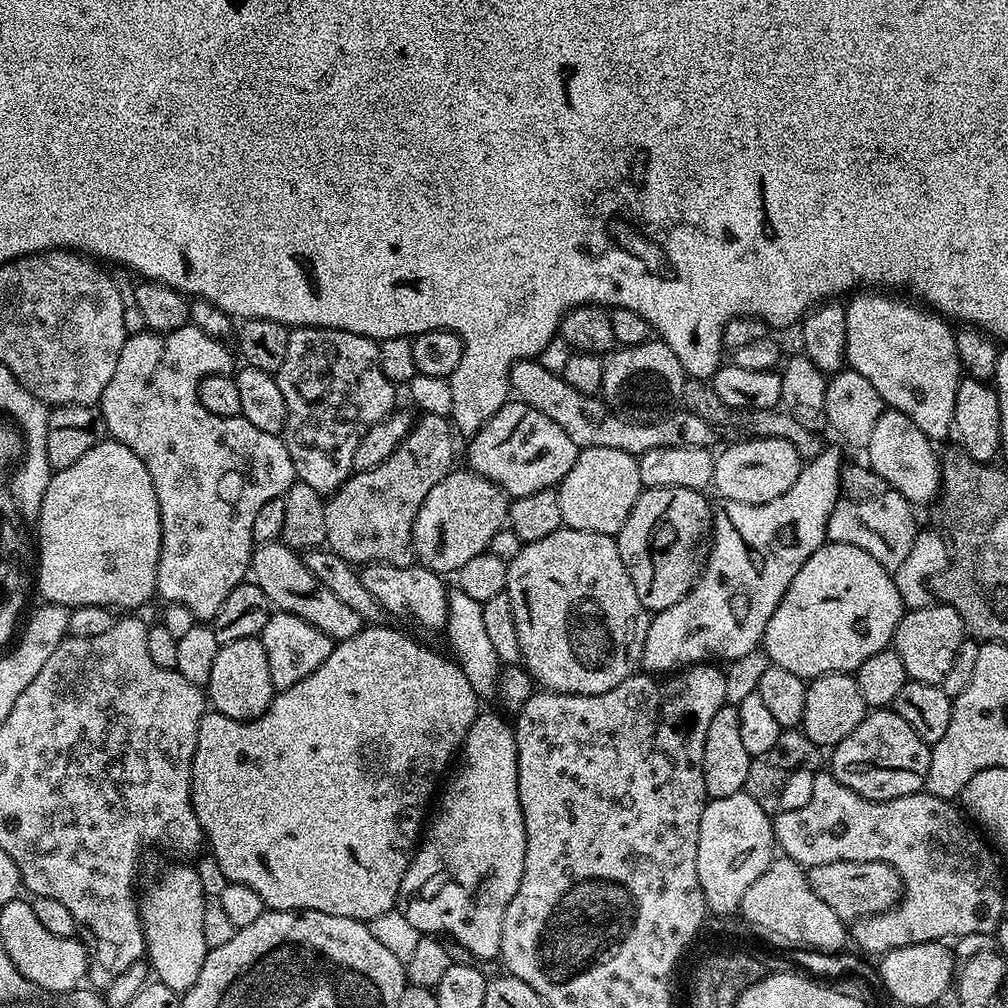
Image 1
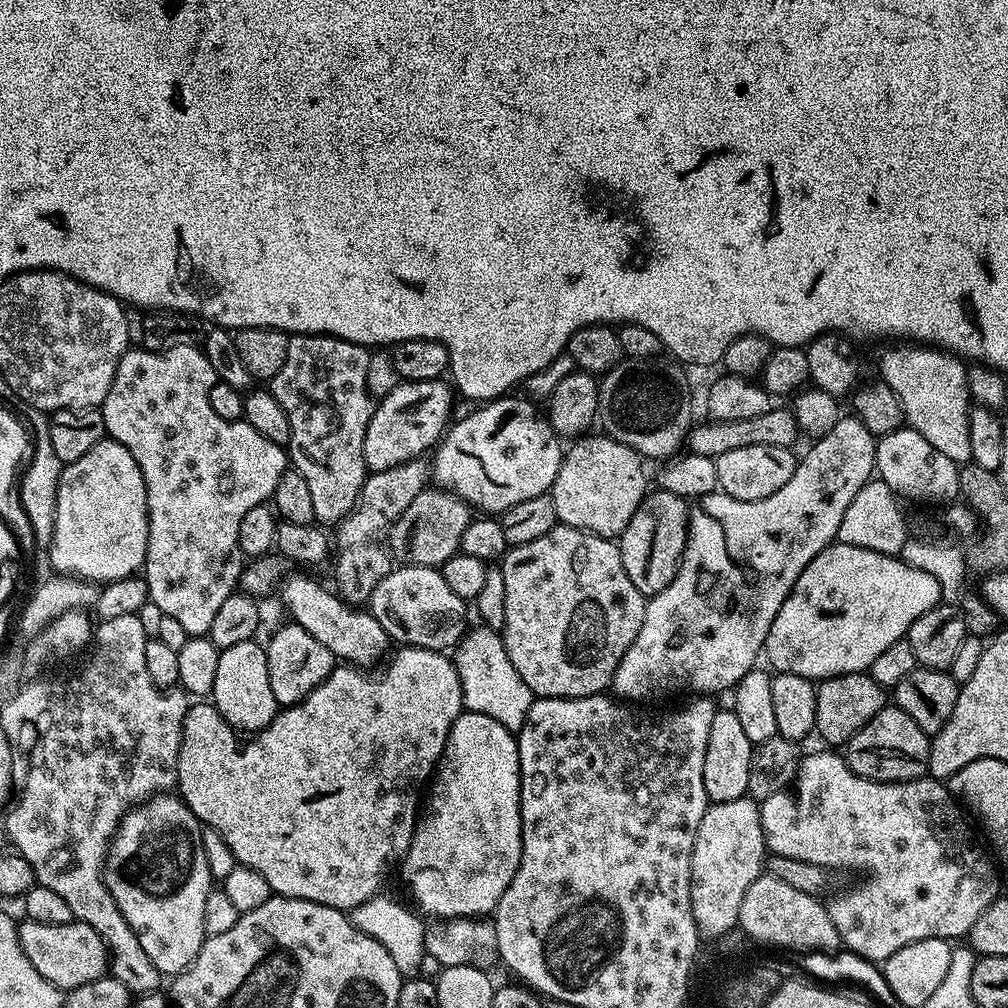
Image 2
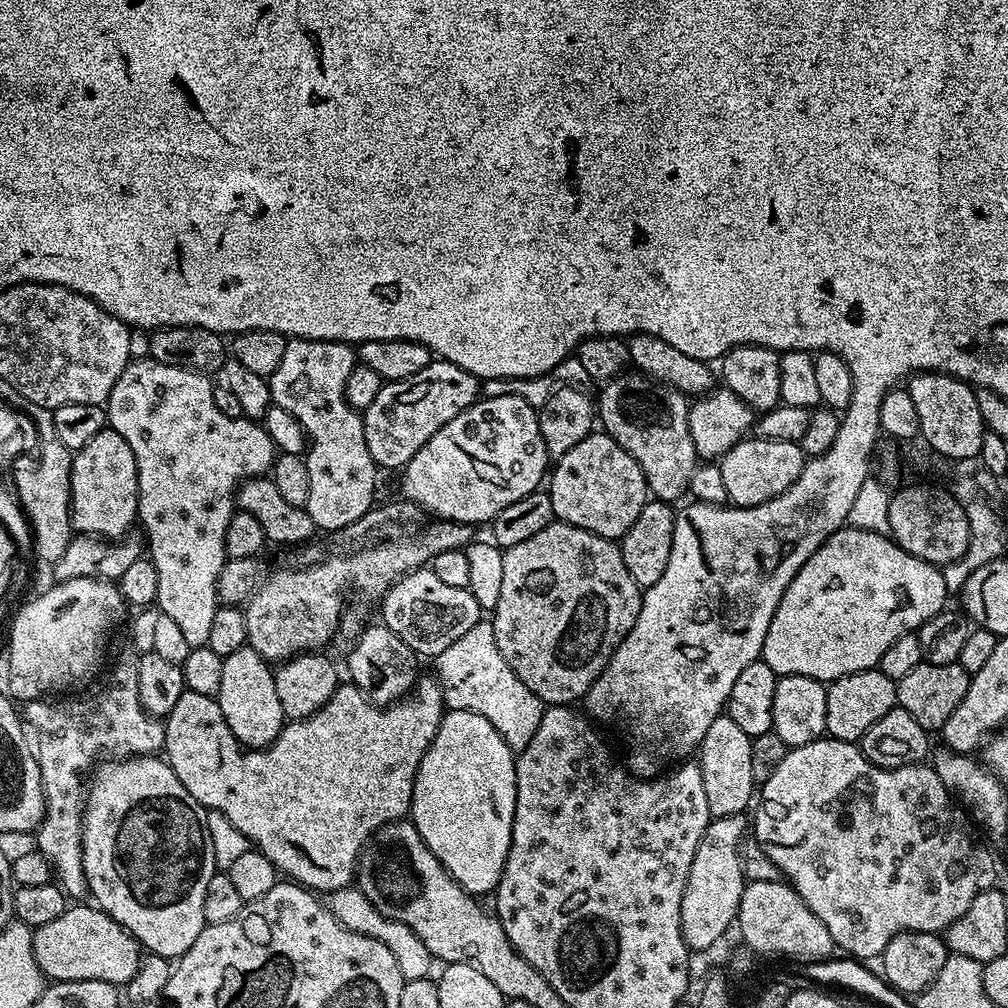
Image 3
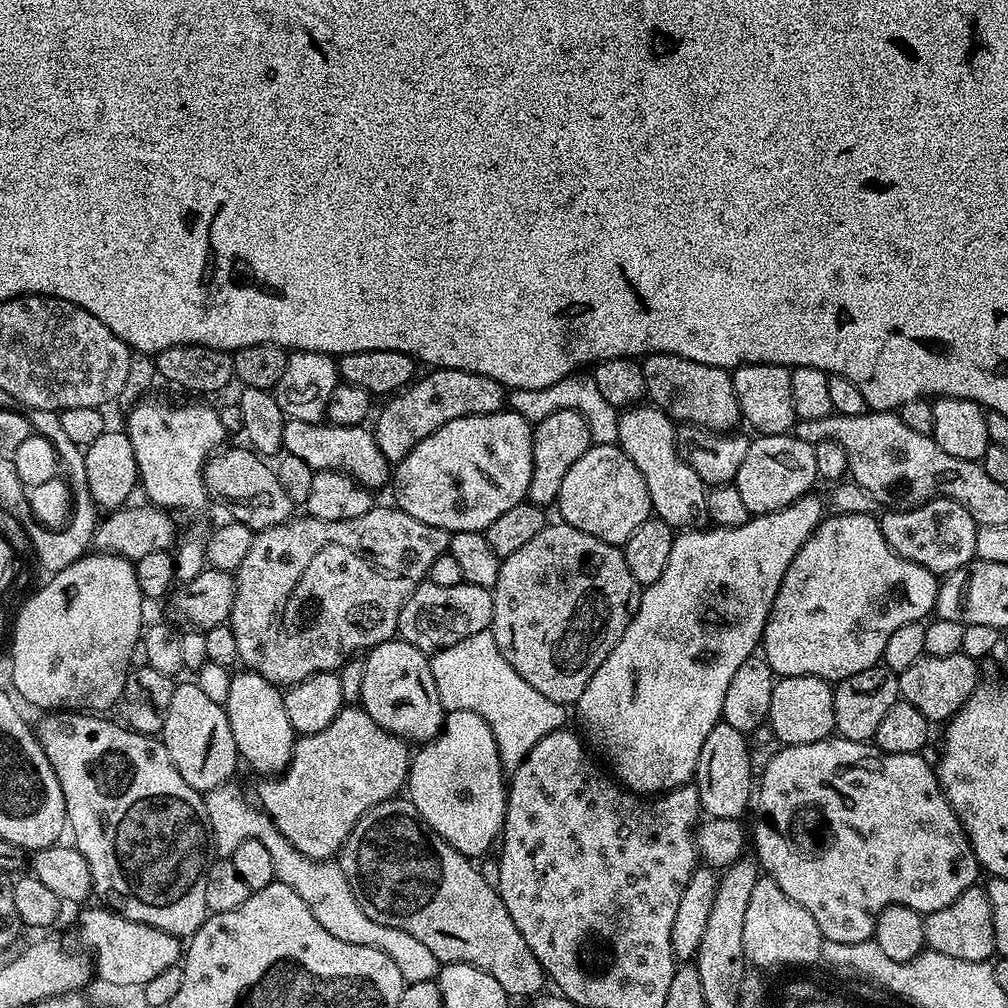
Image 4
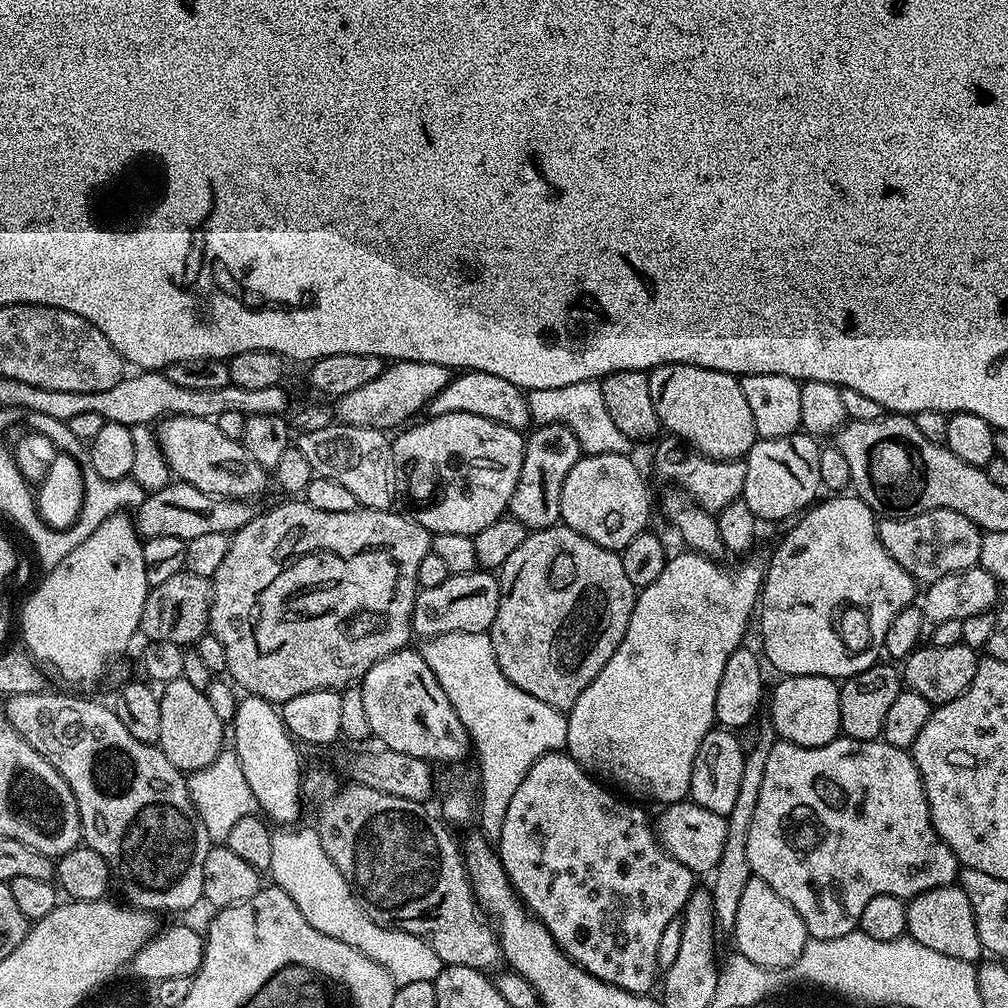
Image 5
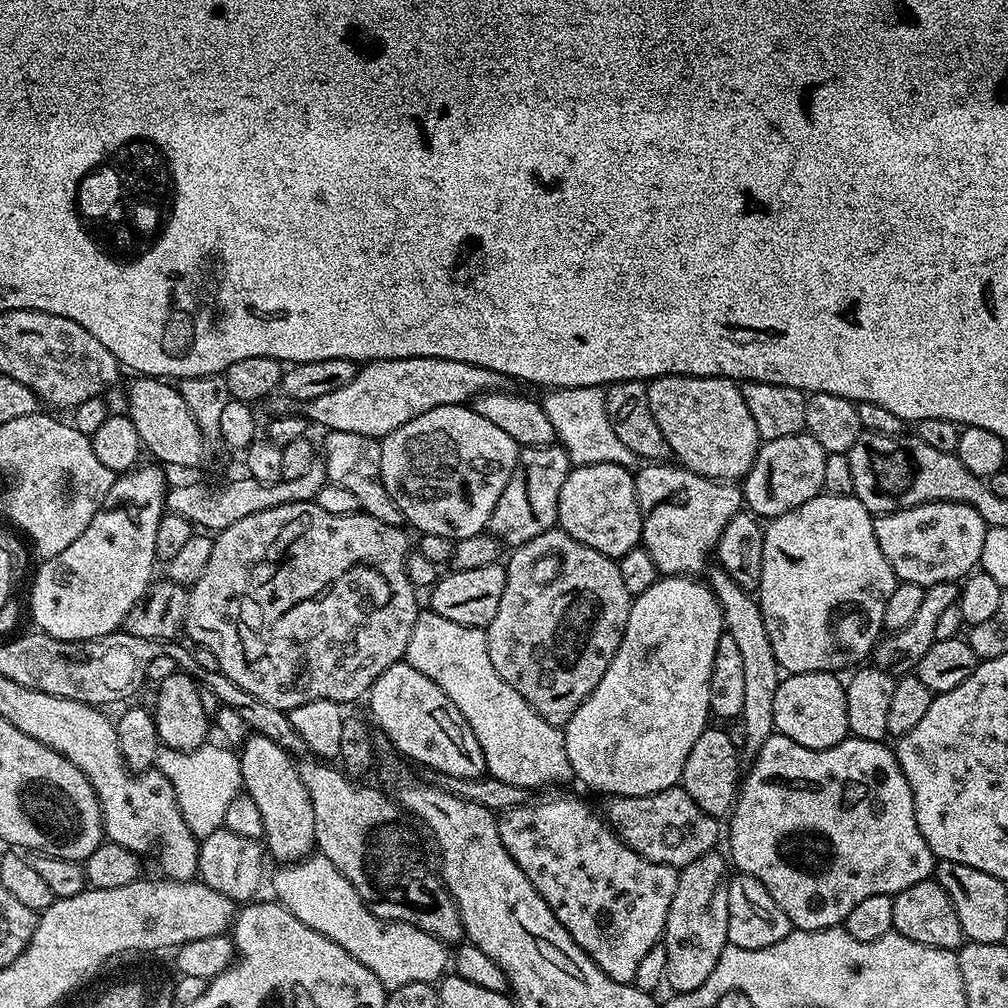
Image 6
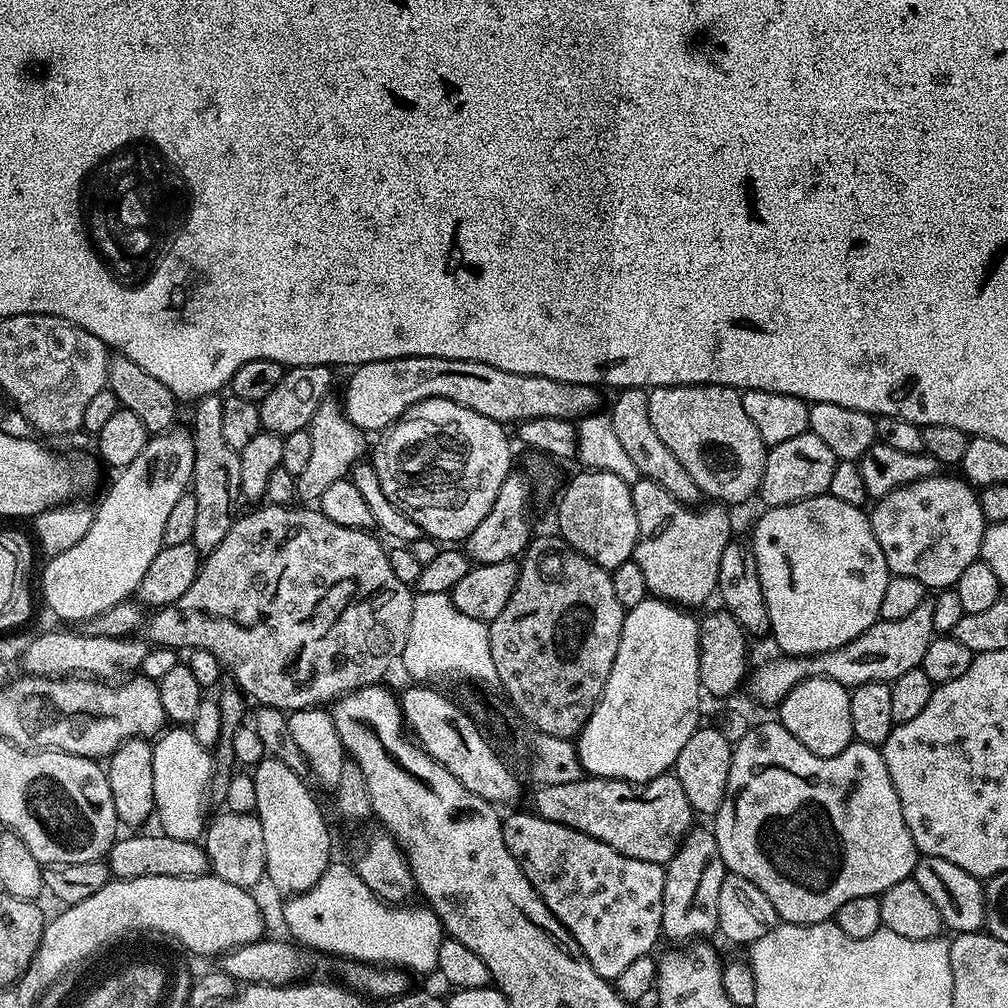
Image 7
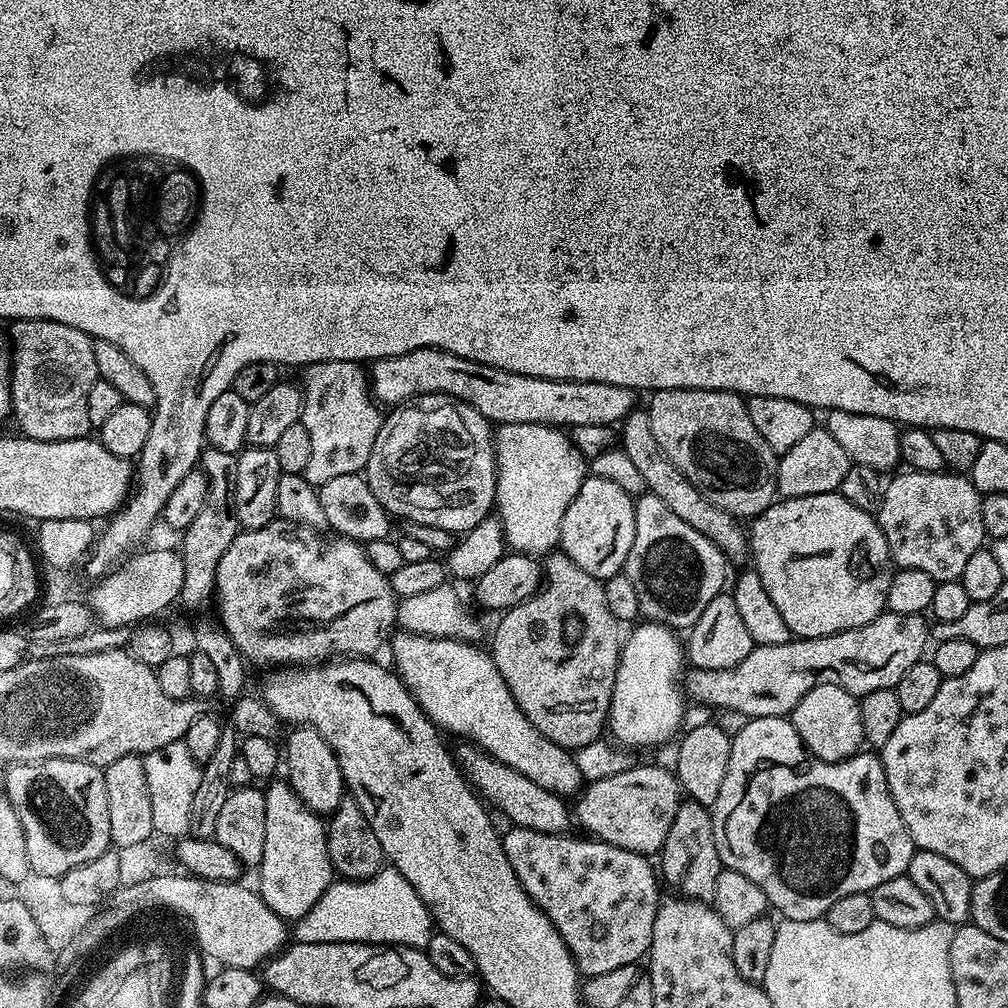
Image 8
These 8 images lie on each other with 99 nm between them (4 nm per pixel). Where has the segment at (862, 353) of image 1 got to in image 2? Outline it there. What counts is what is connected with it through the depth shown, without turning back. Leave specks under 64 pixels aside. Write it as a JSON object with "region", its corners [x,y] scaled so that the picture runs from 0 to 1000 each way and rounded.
{"region":[[[885,343],[873,353],[872,376],[891,395],[900,424],[911,427],[931,450],[938,450],[949,462],[964,455],[962,450],[962,394],[960,366],[953,354],[924,343]]]}

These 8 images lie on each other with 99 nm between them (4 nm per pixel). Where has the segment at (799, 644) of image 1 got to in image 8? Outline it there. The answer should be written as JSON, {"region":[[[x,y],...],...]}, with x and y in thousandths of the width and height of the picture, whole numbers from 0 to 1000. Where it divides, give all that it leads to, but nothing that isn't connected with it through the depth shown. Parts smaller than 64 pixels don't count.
{"region":[[[828,487],[819,490],[808,490],[807,492],[783,492],[771,495],[756,511],[749,513],[745,520],[744,556],[750,559],[747,560],[748,565],[756,573],[756,581],[760,581],[760,589],[764,589],[764,597],[768,597],[772,609],[776,609],[776,617],[780,617],[780,621],[786,626],[787,632],[803,635],[804,633],[831,631],[844,623],[859,621],[859,617],[863,617],[878,606],[887,561],[881,539],[873,525],[872,515],[866,509],[851,506],[851,502],[847,502],[847,498],[839,498],[839,494],[835,494],[832,487]]]}

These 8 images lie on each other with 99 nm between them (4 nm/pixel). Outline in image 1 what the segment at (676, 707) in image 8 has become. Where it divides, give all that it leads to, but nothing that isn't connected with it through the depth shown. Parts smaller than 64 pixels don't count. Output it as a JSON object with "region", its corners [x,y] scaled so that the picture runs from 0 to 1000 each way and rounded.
{"region":[[[784,486],[764,498],[737,500],[715,495],[706,505],[706,539],[698,566],[683,592],[661,605],[650,608],[643,617],[643,632],[635,654],[643,669],[667,669],[688,659],[734,655],[755,642],[758,626],[788,569],[796,565],[800,554],[818,539],[821,515],[827,502],[815,500],[784,500]]]}

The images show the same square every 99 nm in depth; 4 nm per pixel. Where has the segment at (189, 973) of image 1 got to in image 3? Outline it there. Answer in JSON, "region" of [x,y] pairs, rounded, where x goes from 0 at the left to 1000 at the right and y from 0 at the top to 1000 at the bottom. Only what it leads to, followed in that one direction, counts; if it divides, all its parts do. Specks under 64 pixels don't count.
{"region":[[[155,748],[110,753],[104,758],[99,756],[94,759],[89,770],[89,777],[85,782],[85,801],[81,819],[81,855],[87,885],[95,892],[92,893],[94,900],[109,911],[113,911],[113,915],[120,917],[134,933],[138,933],[140,941],[146,942],[153,948],[178,950],[185,942],[188,942],[188,938],[192,938],[192,931],[196,931],[196,927],[202,922],[200,895],[204,895],[204,879],[208,876],[208,871],[216,864],[212,855],[212,835],[208,835],[207,803],[201,802],[196,792],[192,792],[192,788],[188,788],[188,784],[185,784],[185,780],[177,776],[177,768],[173,768],[166,753]]]}

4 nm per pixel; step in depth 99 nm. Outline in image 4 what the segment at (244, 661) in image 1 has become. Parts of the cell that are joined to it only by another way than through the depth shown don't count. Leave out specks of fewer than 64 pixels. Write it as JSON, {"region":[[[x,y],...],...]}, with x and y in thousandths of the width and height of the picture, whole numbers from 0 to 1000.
{"region":[[[235,666],[228,677],[228,688],[224,699],[228,724],[232,728],[237,753],[242,754],[258,768],[277,768],[290,755],[290,742],[296,728],[284,712],[284,700],[279,684],[255,667]]]}

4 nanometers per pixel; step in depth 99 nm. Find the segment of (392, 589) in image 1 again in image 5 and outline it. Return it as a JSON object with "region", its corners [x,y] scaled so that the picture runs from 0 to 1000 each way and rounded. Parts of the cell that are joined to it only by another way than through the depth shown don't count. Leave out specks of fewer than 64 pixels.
{"region":[[[473,565],[445,570],[438,581],[417,583],[409,606],[409,626],[414,632],[438,631],[447,627],[484,627],[494,609],[496,577],[487,566]]]}

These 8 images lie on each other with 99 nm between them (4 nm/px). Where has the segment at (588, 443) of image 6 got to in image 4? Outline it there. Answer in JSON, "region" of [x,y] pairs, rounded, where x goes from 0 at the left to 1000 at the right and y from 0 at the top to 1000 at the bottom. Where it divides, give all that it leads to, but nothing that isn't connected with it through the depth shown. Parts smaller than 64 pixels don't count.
{"region":[[[568,371],[550,379],[550,383],[542,383],[541,385],[514,385],[505,388],[502,393],[502,401],[507,408],[522,415],[524,420],[529,423],[536,421],[538,415],[550,411],[550,407],[573,407],[573,411],[577,411],[577,415],[581,415],[581,423],[585,423],[585,431],[590,439],[611,440],[615,409],[608,401],[601,399],[601,395],[593,387],[593,379],[589,379],[589,375],[585,371]]]}

